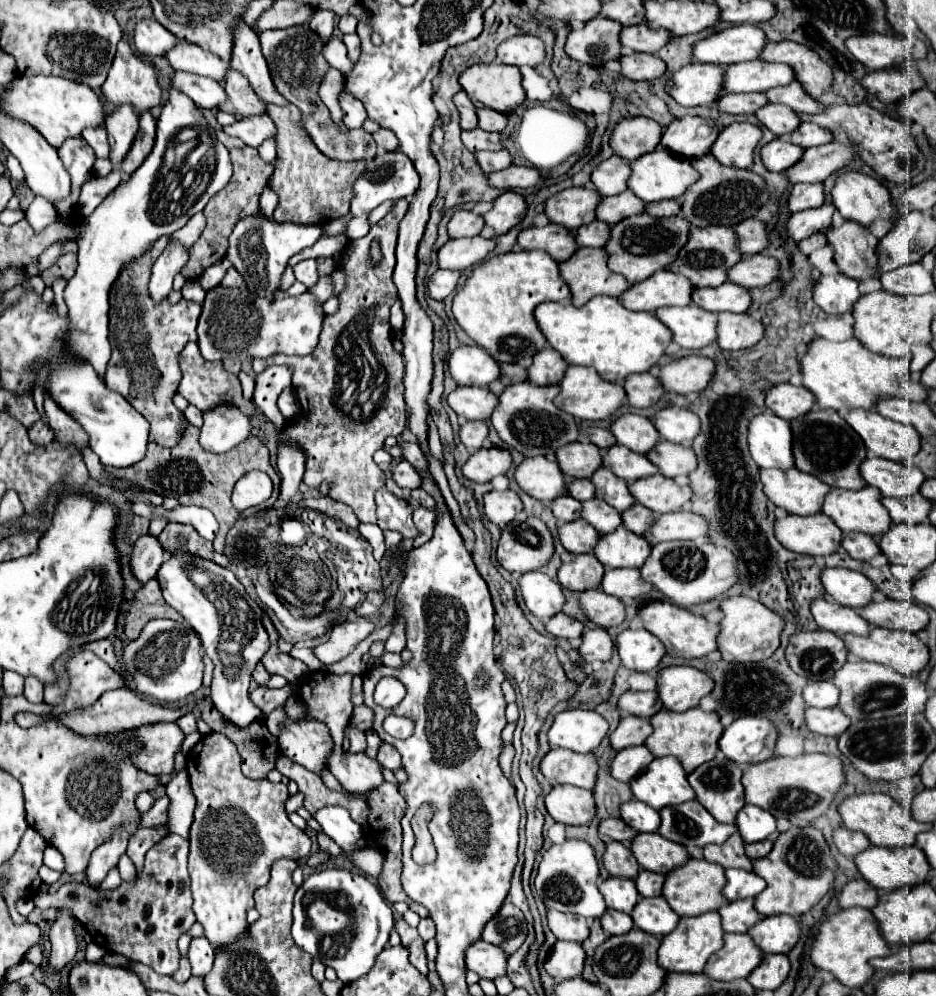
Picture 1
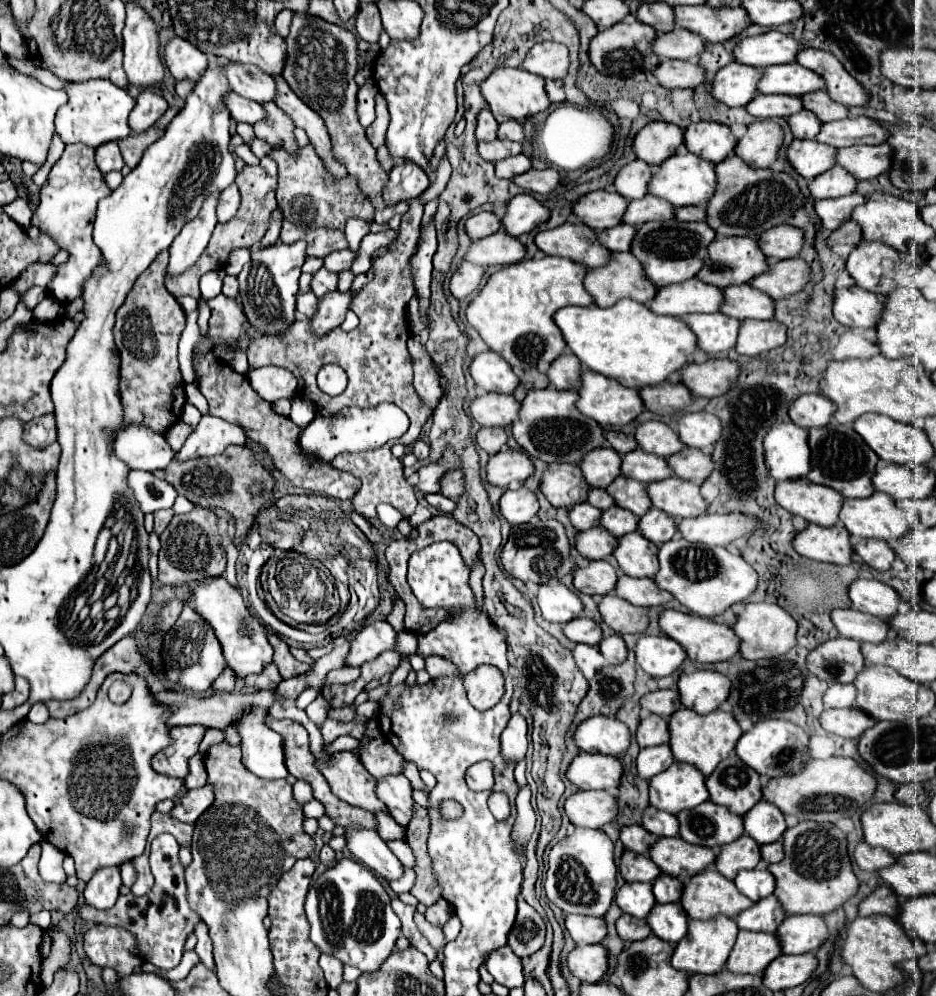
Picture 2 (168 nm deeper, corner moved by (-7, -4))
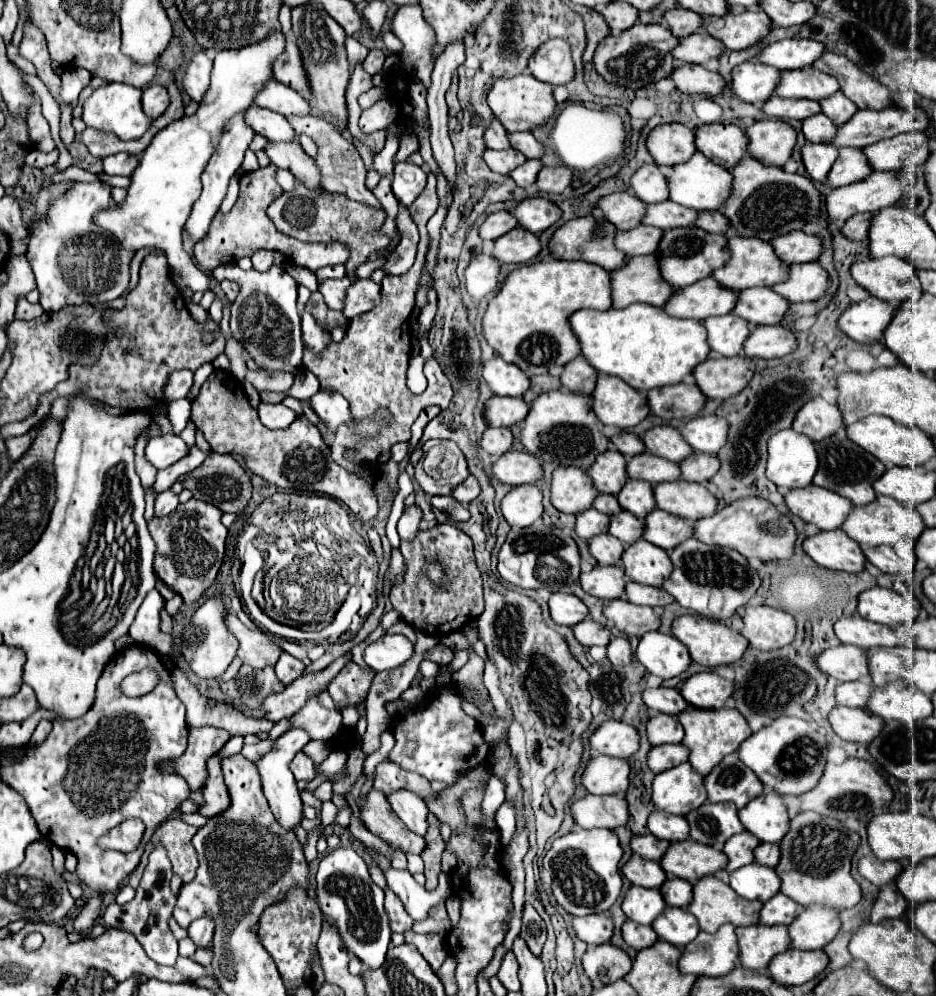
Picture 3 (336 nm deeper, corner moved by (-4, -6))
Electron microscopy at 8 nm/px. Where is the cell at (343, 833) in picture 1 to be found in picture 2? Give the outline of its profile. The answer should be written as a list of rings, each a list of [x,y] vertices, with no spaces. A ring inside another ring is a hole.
[[[348,828],[346,840],[352,856],[366,864],[376,874],[380,874],[384,880],[392,882],[402,878],[404,874],[402,862],[392,854],[392,850],[376,832],[364,828]]]

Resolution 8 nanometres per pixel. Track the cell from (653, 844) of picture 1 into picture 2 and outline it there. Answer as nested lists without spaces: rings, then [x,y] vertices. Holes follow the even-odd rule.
[[[674,836],[660,838],[650,848],[650,858],[664,874],[670,874],[686,884],[694,874],[712,866],[716,854],[714,850],[706,850],[704,846],[690,846],[680,836]]]

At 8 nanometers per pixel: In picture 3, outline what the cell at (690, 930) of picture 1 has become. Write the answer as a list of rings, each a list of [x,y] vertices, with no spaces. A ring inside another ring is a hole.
[[[723,924],[717,932],[699,932],[693,942],[681,948],[679,972],[695,976],[723,976],[737,964],[737,936],[733,924]]]

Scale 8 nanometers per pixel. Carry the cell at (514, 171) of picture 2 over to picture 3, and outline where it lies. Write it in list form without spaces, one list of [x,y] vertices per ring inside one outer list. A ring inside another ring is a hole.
[[[527,160],[525,164],[521,164],[519,168],[515,168],[509,176],[519,184],[519,186],[531,186],[535,182],[535,176],[537,172],[543,168],[541,160]]]

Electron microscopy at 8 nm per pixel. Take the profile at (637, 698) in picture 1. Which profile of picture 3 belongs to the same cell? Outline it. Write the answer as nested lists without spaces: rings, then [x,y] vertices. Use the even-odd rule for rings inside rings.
[[[647,688],[643,692],[643,702],[651,712],[663,712],[671,716],[677,716],[687,708],[687,702],[677,688]]]

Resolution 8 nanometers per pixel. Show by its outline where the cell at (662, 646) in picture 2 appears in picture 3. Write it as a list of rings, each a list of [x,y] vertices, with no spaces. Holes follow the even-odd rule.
[[[661,632],[645,634],[639,640],[635,656],[647,668],[649,674],[655,674],[661,678],[679,676],[691,664],[687,646],[679,642],[675,636],[667,636]]]

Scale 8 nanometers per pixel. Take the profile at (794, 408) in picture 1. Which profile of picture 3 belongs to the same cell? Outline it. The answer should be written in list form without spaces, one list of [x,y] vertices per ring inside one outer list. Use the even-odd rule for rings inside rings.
[[[813,398],[797,412],[793,430],[809,436],[813,442],[819,442],[835,434],[843,426],[843,416],[835,404],[825,402],[823,398]]]

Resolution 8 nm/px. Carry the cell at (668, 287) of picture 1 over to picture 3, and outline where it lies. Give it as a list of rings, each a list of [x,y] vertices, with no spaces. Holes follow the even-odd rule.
[[[703,278],[691,286],[673,290],[673,296],[667,300],[663,310],[673,318],[691,318],[701,322],[709,316],[729,314],[735,300],[735,292],[719,286],[713,278]]]

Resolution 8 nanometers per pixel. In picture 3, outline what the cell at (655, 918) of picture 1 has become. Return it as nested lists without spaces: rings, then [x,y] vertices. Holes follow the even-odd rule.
[[[667,906],[651,926],[657,932],[659,940],[673,946],[685,946],[699,934],[699,924],[695,916],[691,916],[685,908]]]

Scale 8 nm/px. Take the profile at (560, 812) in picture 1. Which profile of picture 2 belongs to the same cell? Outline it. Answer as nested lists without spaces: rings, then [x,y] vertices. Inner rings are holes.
[[[588,790],[576,792],[564,802],[564,810],[574,826],[602,828],[618,814],[618,802],[610,792]]]

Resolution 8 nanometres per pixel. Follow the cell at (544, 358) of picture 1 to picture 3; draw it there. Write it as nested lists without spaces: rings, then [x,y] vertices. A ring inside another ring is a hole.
[[[577,356],[569,364],[565,364],[565,370],[561,374],[561,386],[569,392],[591,394],[595,388],[597,376],[599,374],[595,372],[595,368],[591,368],[591,364],[583,360],[583,356]]]

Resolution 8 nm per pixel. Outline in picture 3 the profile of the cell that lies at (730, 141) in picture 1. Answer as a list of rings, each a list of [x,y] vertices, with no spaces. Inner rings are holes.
[[[759,120],[747,130],[747,152],[765,166],[783,166],[795,146],[797,132],[781,120]]]

